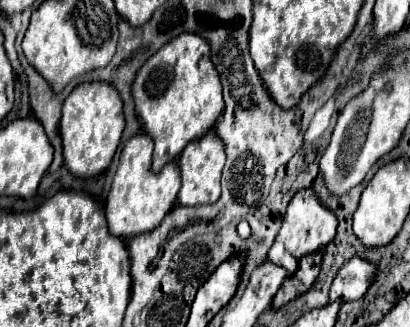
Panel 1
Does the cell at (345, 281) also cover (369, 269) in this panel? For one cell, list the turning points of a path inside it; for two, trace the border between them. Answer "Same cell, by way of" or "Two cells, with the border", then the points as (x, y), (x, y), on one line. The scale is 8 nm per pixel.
Same cell, by way of (349, 276)

